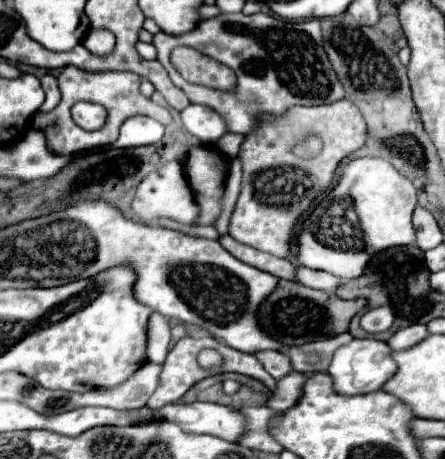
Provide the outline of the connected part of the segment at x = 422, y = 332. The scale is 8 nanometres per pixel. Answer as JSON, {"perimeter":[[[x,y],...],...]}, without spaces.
{"perimeter":[[[411,324],[399,332],[395,332],[387,344],[393,348],[393,350],[407,350],[407,348],[413,348],[415,344],[419,344],[421,340],[425,340],[429,336],[429,330],[425,324]]]}

